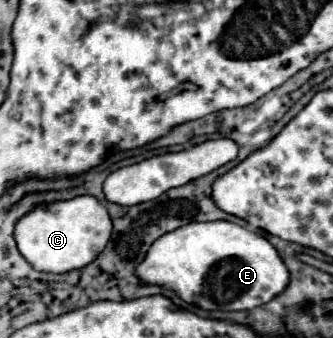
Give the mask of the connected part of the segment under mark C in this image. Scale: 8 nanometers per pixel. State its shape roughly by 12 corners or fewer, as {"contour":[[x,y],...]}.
{"contour":[[94,196],[36,206],[16,226],[38,272],[88,266],[112,222]]}

